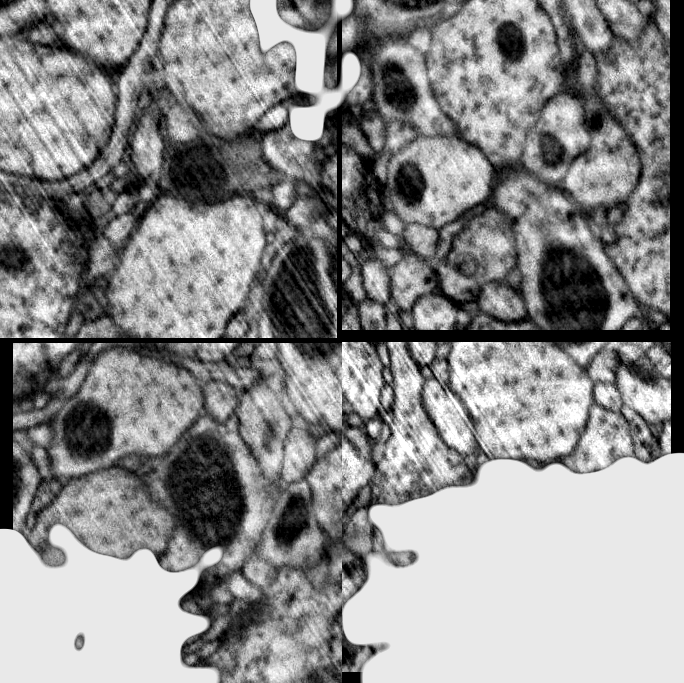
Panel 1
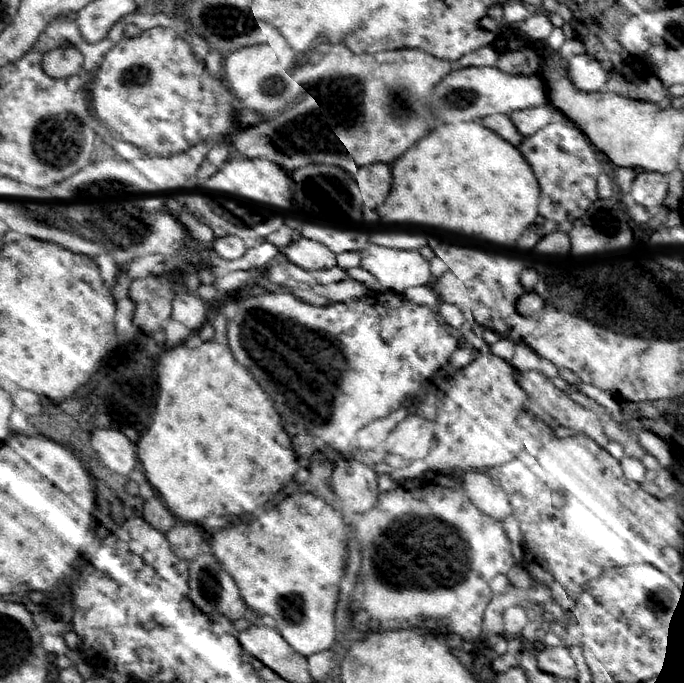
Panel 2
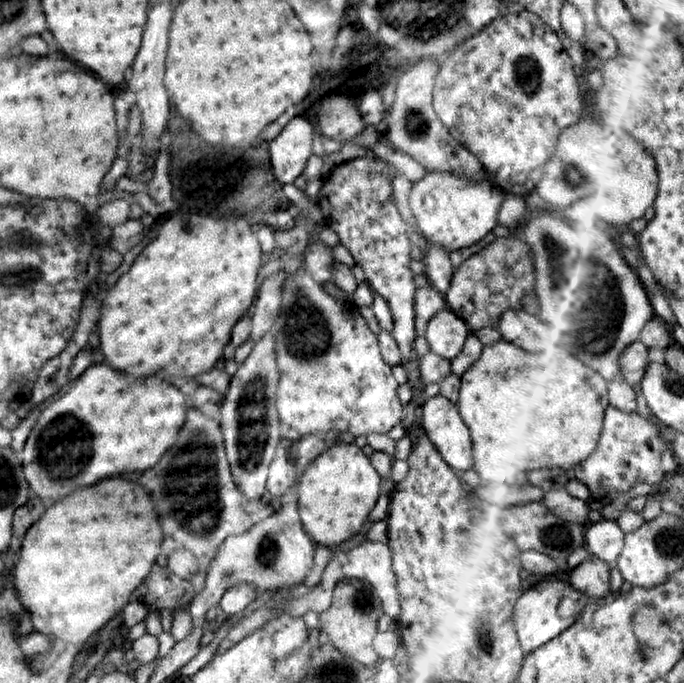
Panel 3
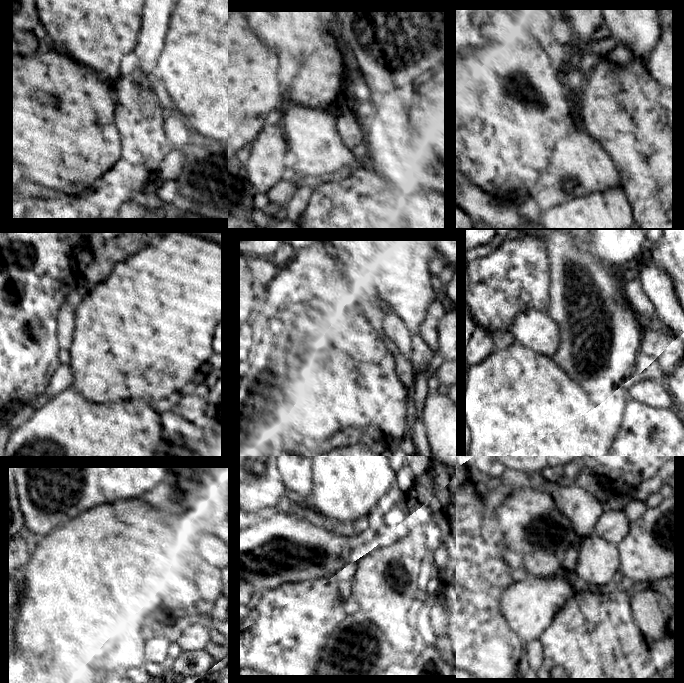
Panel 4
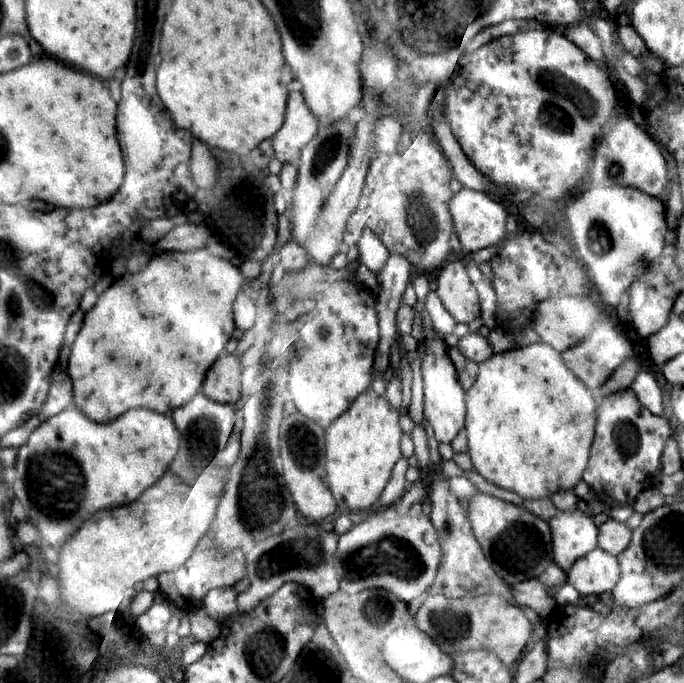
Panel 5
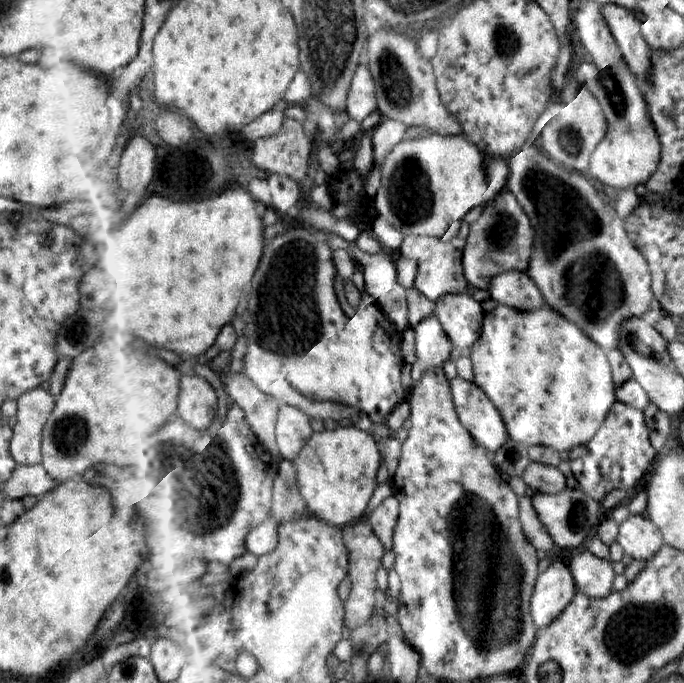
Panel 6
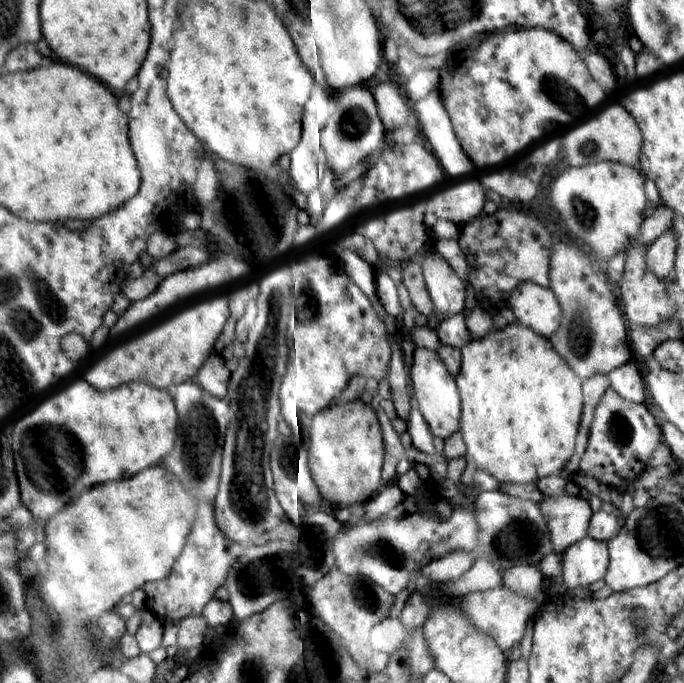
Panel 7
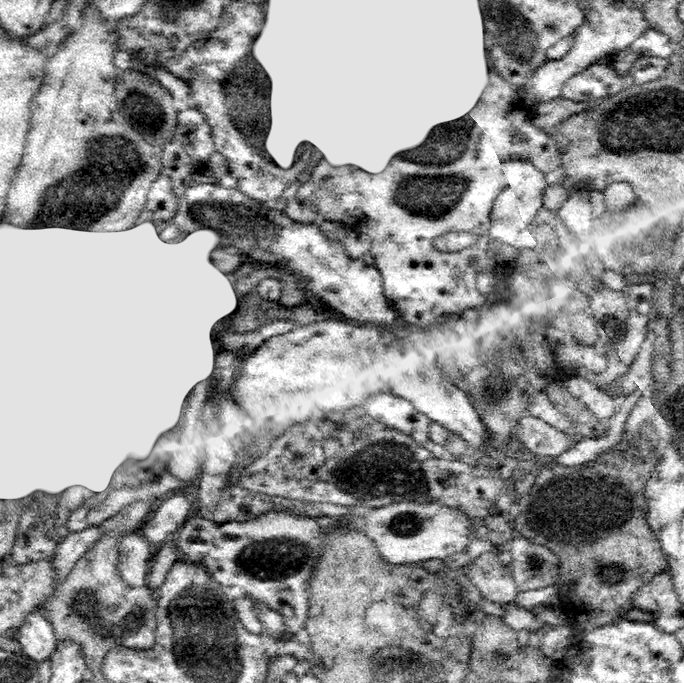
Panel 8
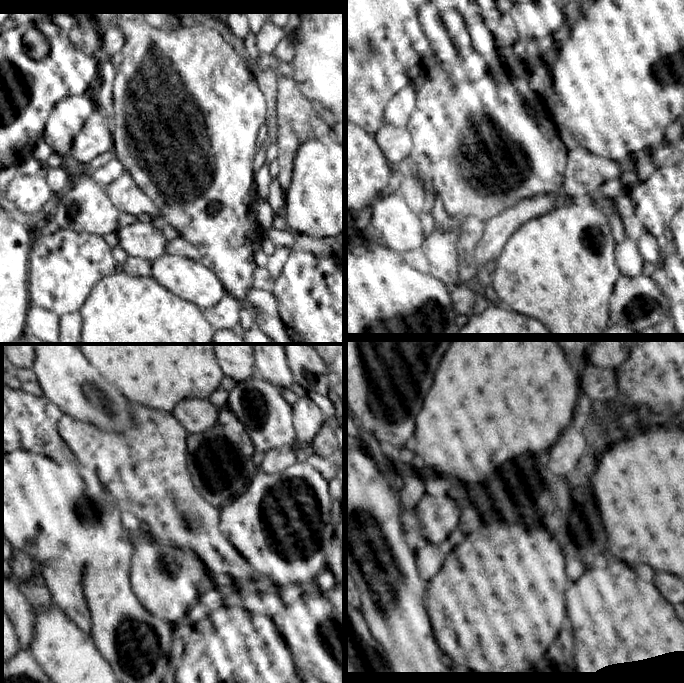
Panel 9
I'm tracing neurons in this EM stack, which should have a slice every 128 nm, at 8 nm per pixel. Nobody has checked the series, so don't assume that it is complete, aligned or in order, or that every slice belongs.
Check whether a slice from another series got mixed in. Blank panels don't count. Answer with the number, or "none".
8

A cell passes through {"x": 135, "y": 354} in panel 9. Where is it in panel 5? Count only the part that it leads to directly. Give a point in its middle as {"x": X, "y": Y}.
{"x": 531, "y": 424}

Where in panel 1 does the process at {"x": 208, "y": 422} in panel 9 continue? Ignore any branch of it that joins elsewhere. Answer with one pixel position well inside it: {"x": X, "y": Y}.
{"x": 501, "y": 300}

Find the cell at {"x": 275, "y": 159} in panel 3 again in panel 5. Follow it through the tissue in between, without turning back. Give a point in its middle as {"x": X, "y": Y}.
{"x": 301, "y": 126}

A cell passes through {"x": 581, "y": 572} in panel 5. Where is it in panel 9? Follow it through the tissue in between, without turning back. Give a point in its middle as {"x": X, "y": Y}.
{"x": 62, "y": 121}

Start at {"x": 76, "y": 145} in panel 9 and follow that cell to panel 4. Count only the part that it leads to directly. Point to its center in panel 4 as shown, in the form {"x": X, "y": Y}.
{"x": 531, "y": 607}

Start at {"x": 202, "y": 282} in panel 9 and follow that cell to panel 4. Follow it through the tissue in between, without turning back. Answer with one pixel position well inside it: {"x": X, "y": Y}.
{"x": 444, "y": 422}

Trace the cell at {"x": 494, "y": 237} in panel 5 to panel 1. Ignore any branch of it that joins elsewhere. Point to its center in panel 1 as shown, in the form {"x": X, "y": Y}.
{"x": 433, "y": 181}

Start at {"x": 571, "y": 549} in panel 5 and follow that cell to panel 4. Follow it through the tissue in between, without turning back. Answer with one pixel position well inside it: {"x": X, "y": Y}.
{"x": 582, "y": 507}

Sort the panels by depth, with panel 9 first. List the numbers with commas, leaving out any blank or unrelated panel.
9, 2, 6, 1, 3, 4, 7, 5

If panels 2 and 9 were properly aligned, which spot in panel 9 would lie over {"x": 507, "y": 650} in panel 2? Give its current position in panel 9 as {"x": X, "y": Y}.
{"x": 508, "y": 31}

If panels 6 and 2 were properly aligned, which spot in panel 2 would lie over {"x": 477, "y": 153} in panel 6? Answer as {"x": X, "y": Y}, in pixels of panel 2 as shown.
{"x": 241, "y": 153}

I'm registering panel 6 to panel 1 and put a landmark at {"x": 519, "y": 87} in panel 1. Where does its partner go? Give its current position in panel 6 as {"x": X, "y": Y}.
{"x": 522, "y": 99}

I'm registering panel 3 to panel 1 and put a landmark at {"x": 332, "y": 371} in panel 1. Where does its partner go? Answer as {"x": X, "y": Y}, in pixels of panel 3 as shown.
{"x": 315, "y": 380}

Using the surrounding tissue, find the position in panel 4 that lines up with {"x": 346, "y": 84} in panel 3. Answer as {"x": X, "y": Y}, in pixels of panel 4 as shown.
{"x": 320, "y": 102}

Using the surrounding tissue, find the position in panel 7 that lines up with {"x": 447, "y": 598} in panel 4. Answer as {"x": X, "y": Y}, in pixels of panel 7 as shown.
{"x": 414, "y": 604}

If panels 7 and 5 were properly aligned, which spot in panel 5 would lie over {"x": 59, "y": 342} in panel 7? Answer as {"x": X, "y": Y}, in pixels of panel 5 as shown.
{"x": 38, "y": 319}

